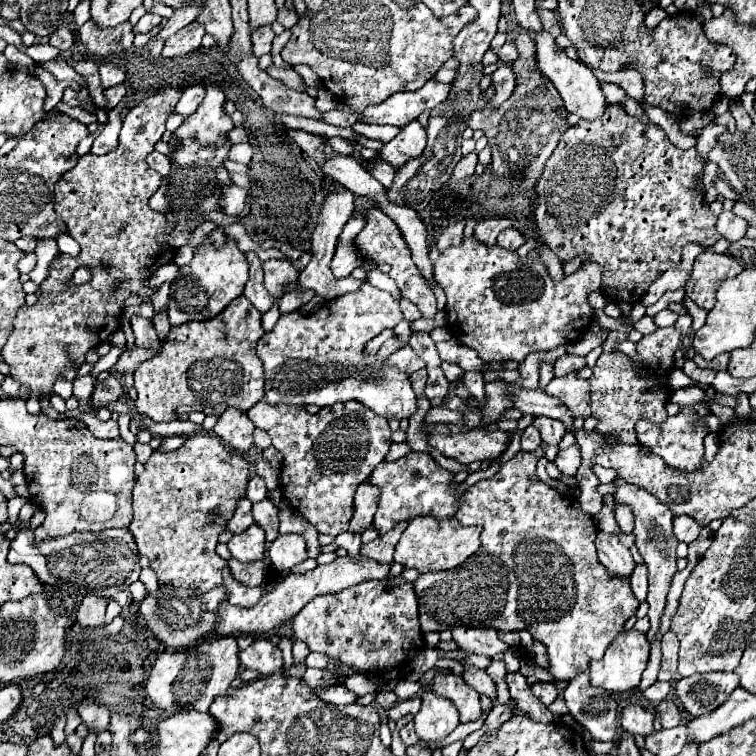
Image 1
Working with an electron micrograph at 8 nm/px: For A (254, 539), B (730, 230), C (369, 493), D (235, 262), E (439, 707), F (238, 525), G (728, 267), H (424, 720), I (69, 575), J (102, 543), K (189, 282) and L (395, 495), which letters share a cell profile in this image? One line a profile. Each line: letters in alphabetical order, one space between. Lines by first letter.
A
B
C
D K
E H
F
G
I J
L

